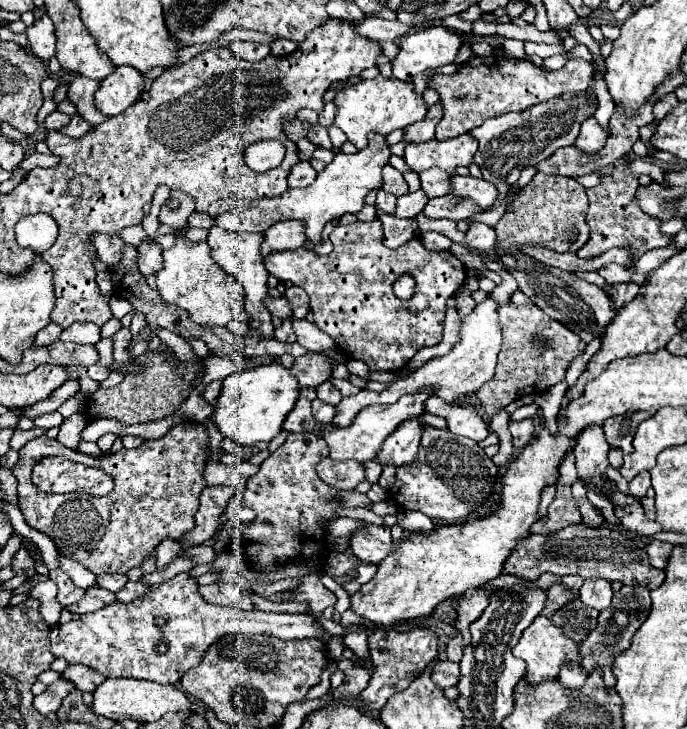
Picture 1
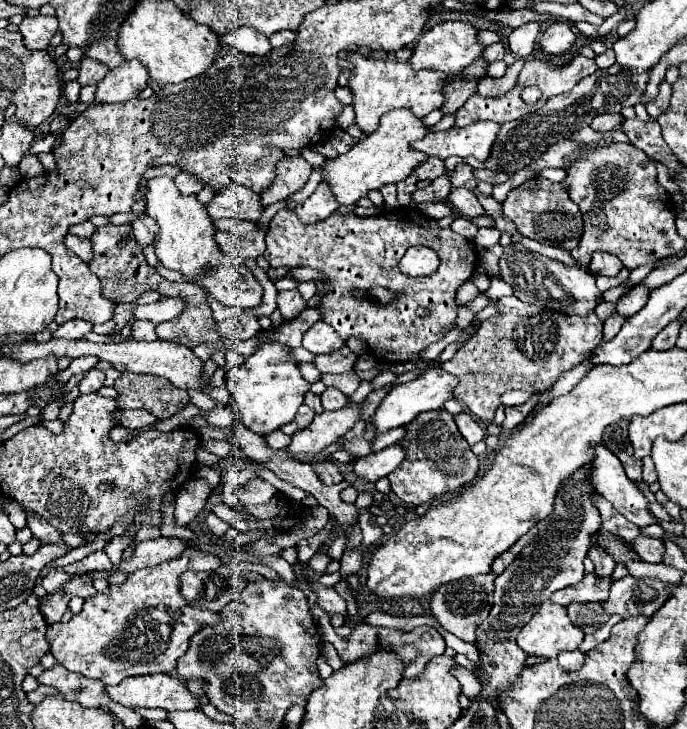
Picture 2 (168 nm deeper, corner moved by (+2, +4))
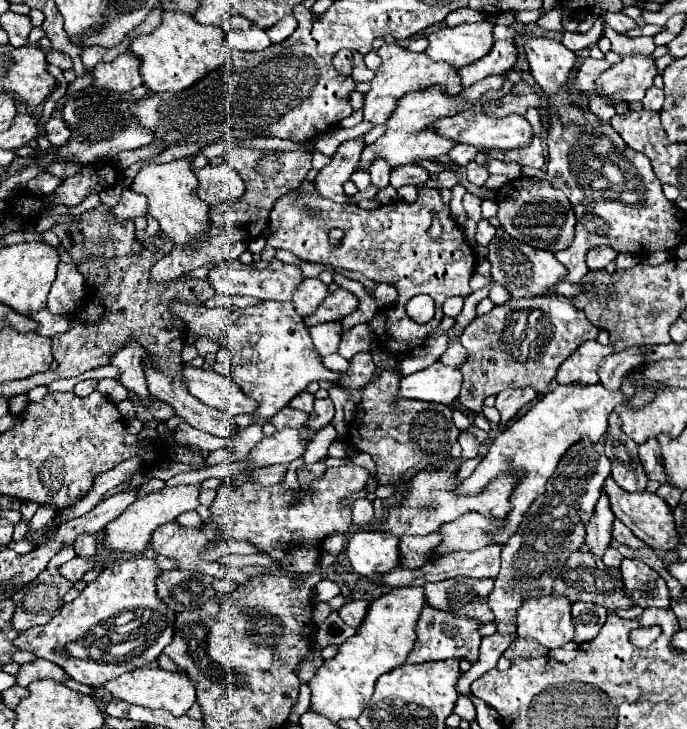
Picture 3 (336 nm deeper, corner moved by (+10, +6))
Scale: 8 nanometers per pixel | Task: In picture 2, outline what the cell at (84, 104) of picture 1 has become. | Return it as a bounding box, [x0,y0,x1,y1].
[77,60,107,86]

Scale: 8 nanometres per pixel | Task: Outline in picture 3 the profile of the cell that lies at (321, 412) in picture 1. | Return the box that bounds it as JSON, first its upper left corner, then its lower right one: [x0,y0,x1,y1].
[289,392,313,412]

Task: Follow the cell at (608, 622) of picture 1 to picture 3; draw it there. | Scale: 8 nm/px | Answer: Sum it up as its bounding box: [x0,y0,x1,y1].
[621,558,671,608]

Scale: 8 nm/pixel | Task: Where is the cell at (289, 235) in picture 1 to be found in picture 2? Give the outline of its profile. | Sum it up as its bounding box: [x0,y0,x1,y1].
[295,188,339,224]

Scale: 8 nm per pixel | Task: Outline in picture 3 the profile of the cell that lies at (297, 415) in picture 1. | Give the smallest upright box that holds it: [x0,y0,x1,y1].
[271,406,307,430]

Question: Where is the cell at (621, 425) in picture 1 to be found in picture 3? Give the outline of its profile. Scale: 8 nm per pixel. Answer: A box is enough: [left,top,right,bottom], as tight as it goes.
[605,414,647,492]

